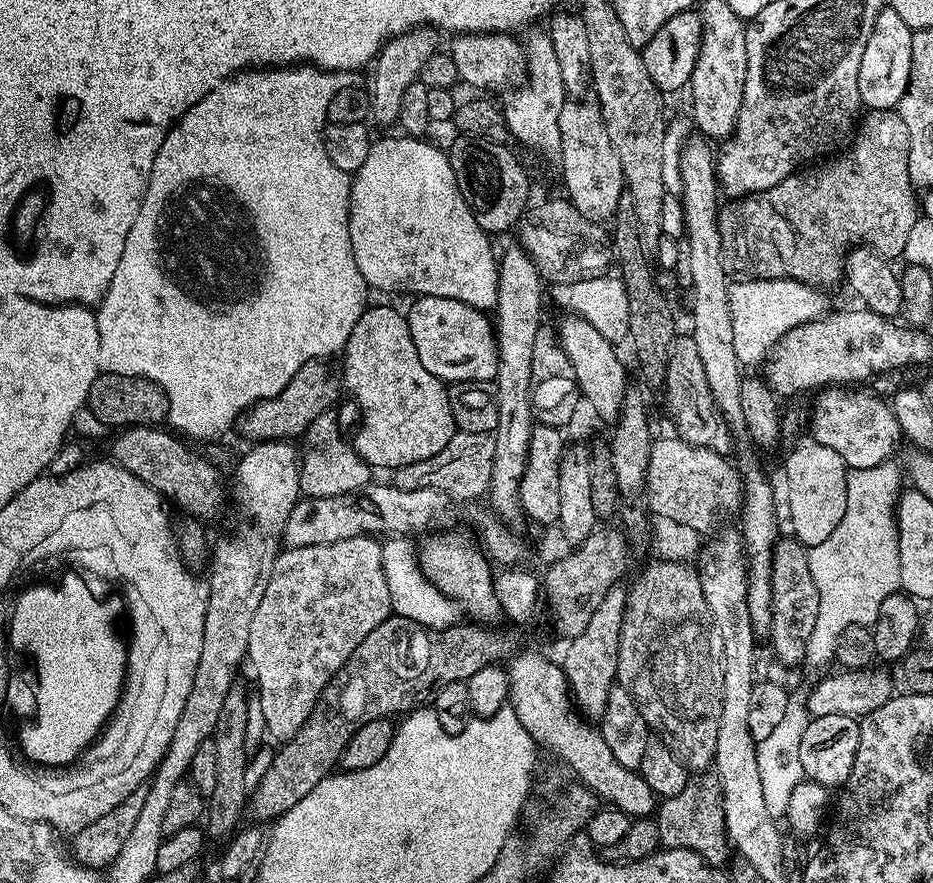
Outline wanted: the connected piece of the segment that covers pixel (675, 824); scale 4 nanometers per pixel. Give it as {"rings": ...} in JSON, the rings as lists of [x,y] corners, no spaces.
{"rings":[[[693,775],[682,790],[682,794],[666,796],[659,801],[654,819],[658,826],[658,838],[663,847],[685,848],[713,866],[723,865],[729,859],[730,841],[724,825],[720,782],[715,775]]]}

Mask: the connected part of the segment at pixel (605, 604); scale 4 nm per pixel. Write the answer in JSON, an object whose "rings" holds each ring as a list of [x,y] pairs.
{"rings":[[[613,586],[600,599],[600,605],[594,610],[594,614],[590,614],[590,622],[586,622],[586,630],[582,630],[582,634],[578,634],[573,640],[567,641],[568,649],[564,652],[564,660],[562,659],[564,678],[568,681],[568,690],[575,707],[581,713],[584,711],[585,717],[599,718],[603,714],[609,691],[617,683],[616,654],[624,621],[625,603],[625,589]]]}

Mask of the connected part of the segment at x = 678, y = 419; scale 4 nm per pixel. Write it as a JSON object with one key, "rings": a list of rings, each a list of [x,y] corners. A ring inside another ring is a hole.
{"rings":[[[690,334],[677,335],[669,347],[668,361],[665,362],[665,380],[662,387],[664,408],[672,419],[675,435],[681,440],[689,440],[703,448],[721,454],[731,453],[734,433],[716,409],[710,386],[706,382],[706,370],[702,370],[702,358],[698,355],[698,342]]]}

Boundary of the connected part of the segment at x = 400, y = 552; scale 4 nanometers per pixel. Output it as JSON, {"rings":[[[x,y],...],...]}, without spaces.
{"rings":[[[392,536],[381,543],[382,574],[386,574],[386,586],[390,590],[392,611],[397,616],[405,616],[427,628],[446,629],[461,619],[459,604],[452,600],[438,586],[434,586],[420,568],[418,552],[413,541],[403,536]]]}

